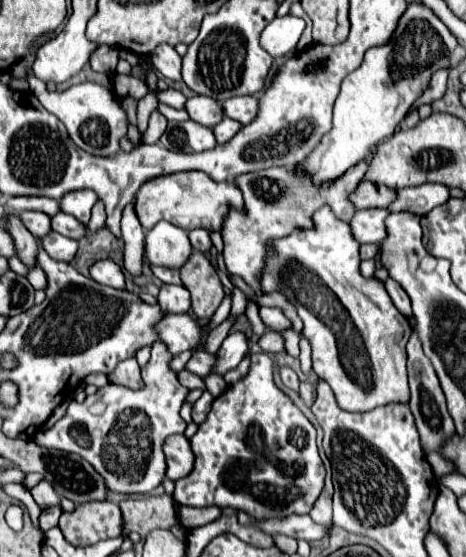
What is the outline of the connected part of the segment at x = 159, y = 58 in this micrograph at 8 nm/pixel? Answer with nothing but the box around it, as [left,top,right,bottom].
[151,45,181,81]

